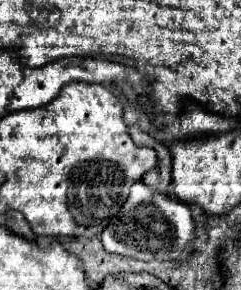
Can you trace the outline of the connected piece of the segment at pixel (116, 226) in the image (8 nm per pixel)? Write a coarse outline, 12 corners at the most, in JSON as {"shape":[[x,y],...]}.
{"shape":[[141,180],[101,234],[105,252],[187,260],[187,204]]}

